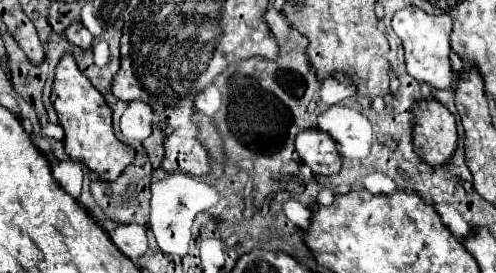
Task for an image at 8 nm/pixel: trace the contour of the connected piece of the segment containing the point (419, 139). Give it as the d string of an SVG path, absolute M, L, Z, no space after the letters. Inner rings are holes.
M419 99L413 105L413 147L429 165L447 163L455 153L455 117L437 99Z

